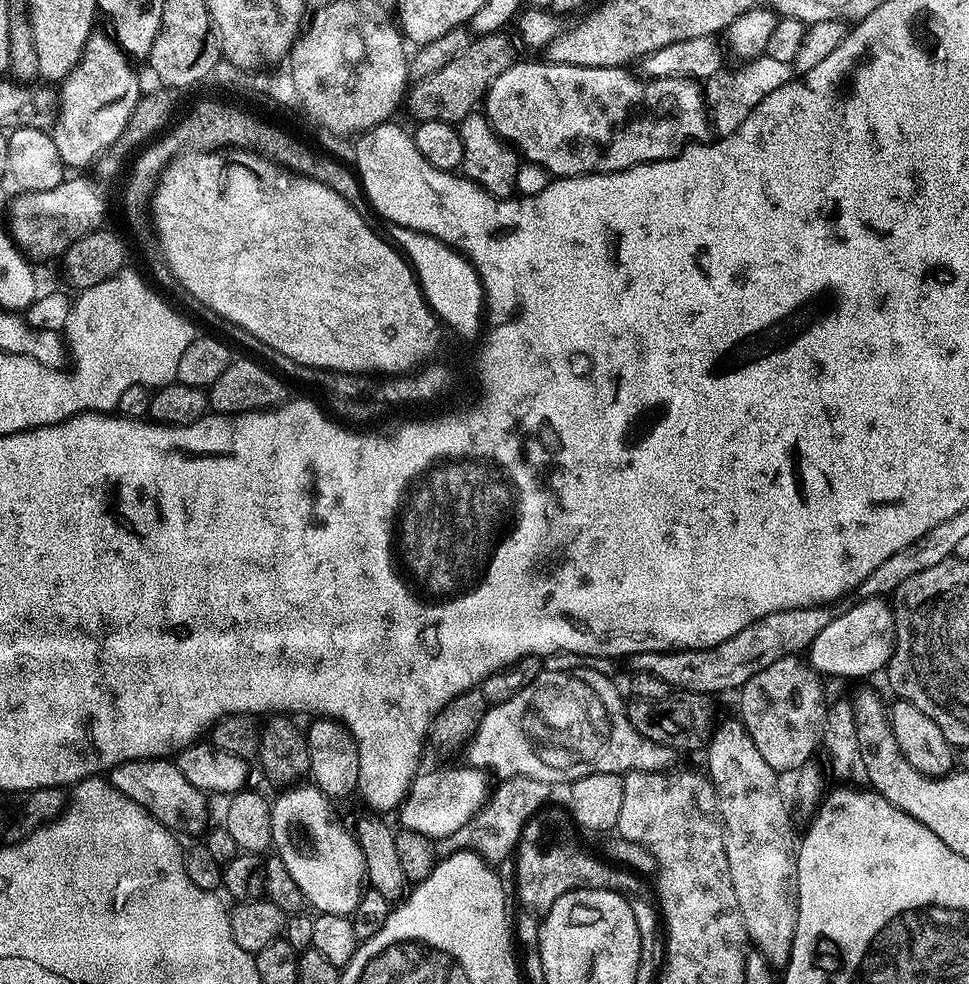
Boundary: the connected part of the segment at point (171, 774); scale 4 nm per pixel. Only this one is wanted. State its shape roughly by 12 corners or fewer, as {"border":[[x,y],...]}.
{"border":[[168,758],[131,760],[110,783],[177,834],[205,831],[205,793]]}

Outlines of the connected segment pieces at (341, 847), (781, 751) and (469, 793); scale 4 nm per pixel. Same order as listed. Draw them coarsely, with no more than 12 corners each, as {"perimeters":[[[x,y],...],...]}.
{"perimeters":[[[311,783],[271,801],[272,848],[317,913],[351,917],[362,850]],[[778,658],[739,689],[738,719],[778,774],[821,747],[815,668]],[[421,771],[399,827],[434,842],[484,807],[481,771]]]}

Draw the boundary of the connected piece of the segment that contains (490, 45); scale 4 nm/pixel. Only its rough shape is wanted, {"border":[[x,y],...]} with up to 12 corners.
{"border":[[502,34],[477,35],[406,93],[413,121],[459,125],[514,63]]}

